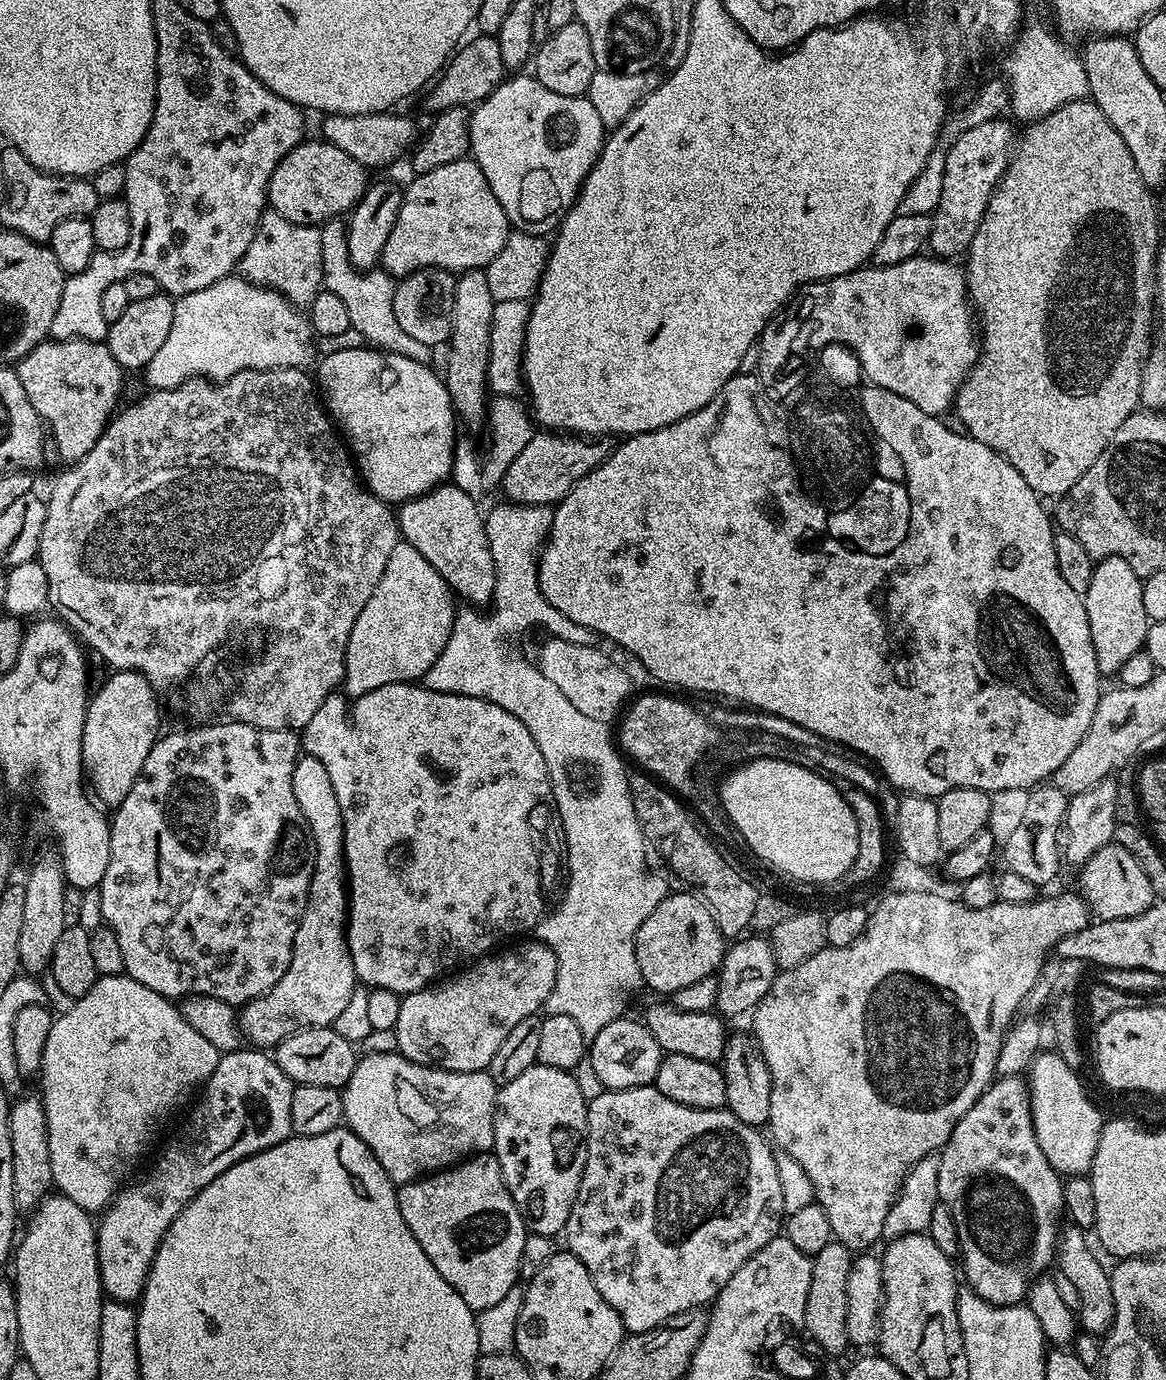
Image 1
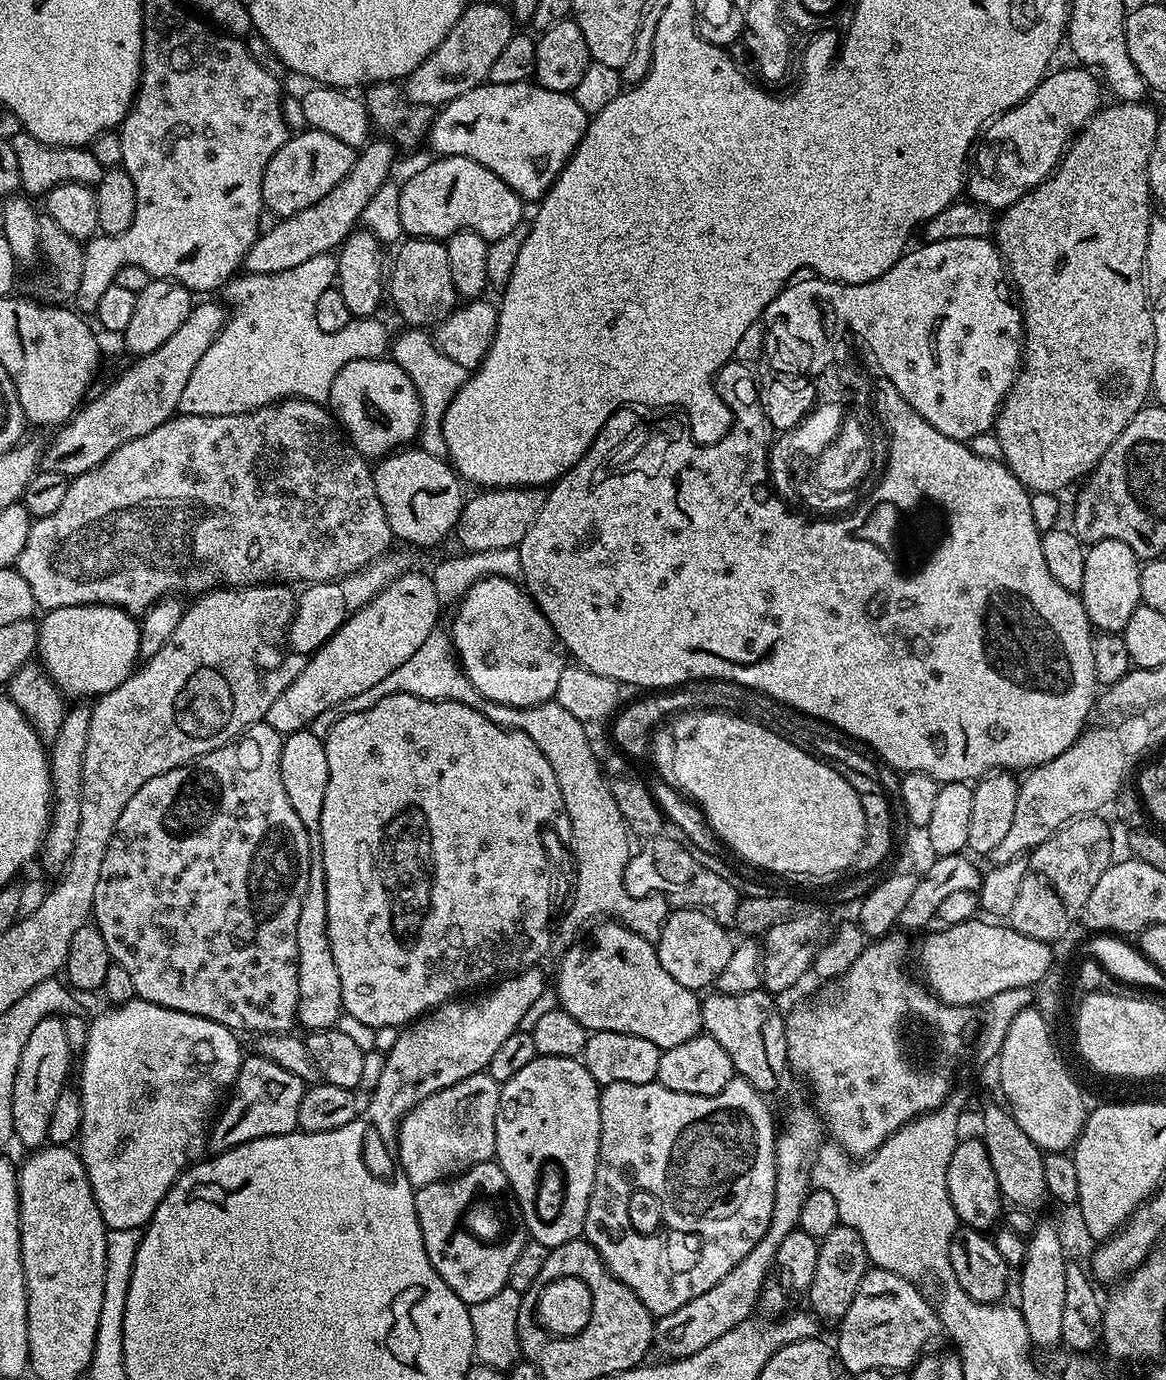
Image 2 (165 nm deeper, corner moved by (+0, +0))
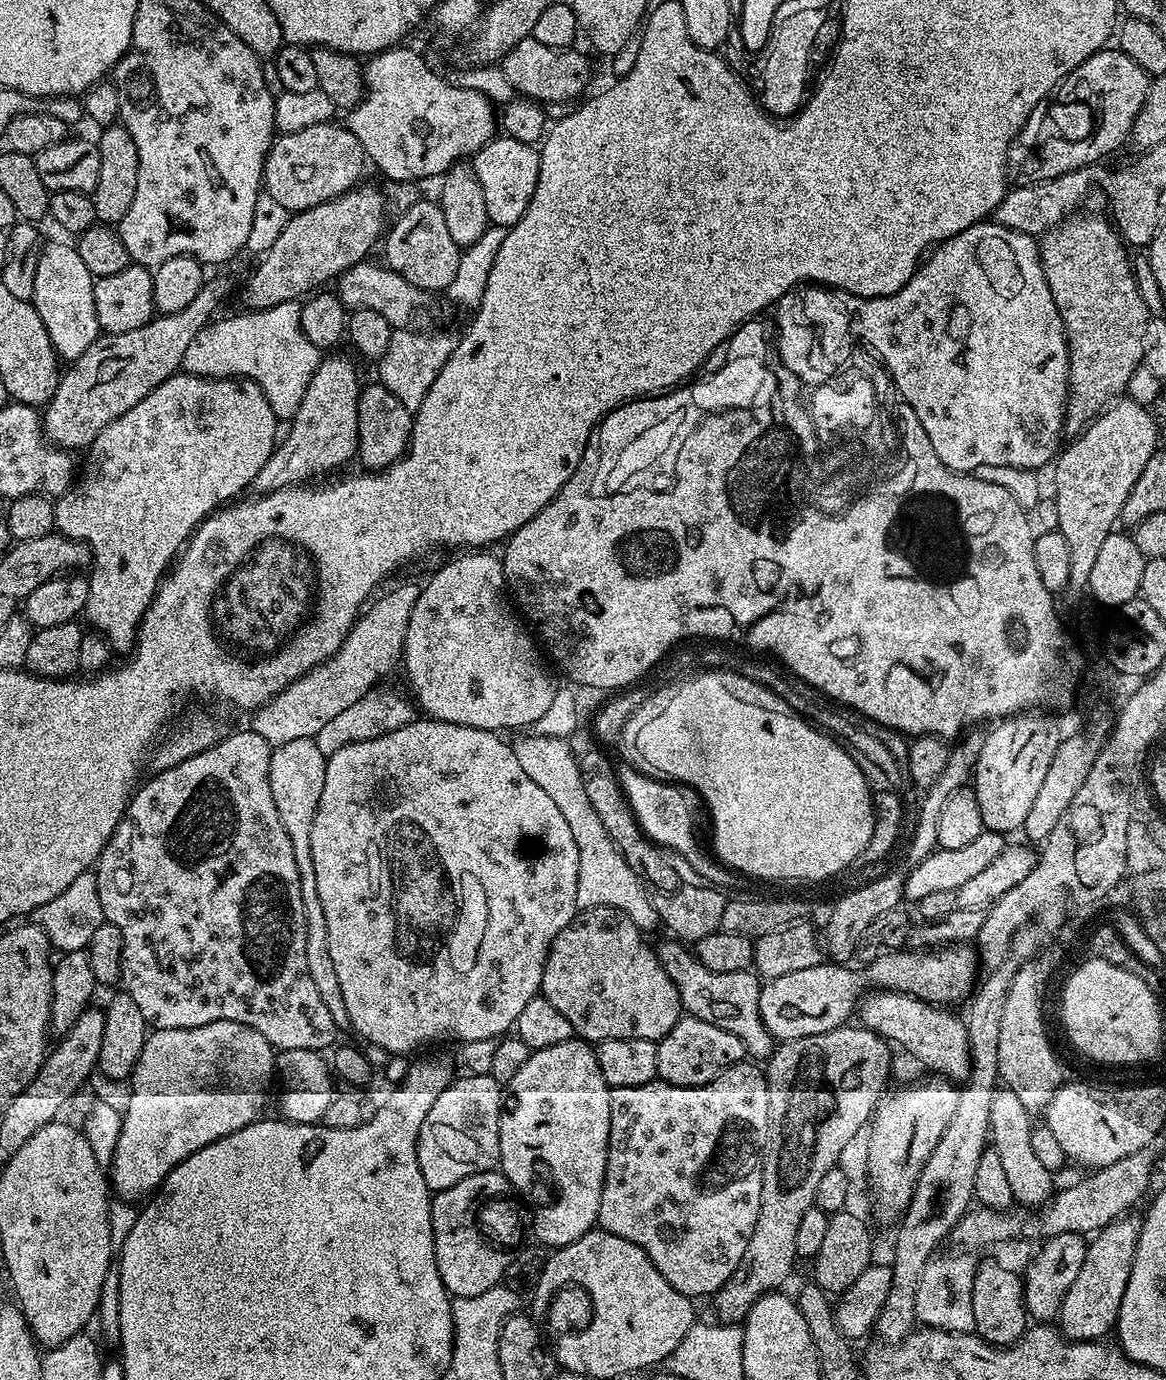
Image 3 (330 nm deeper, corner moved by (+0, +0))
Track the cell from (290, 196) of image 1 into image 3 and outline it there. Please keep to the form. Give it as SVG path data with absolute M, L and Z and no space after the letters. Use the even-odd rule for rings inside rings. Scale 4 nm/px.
M329 122L327 124L315 124L306 126L306 130L297 132L285 132L277 135L272 141L272 148L268 151L268 157L264 160L263 191L280 208L289 208L289 213L304 212L307 208L318 206L327 200L333 200L335 196L341 196L343 192L351 192L357 187L360 175L366 169L366 157L358 138L350 134L350 130L343 123Z

